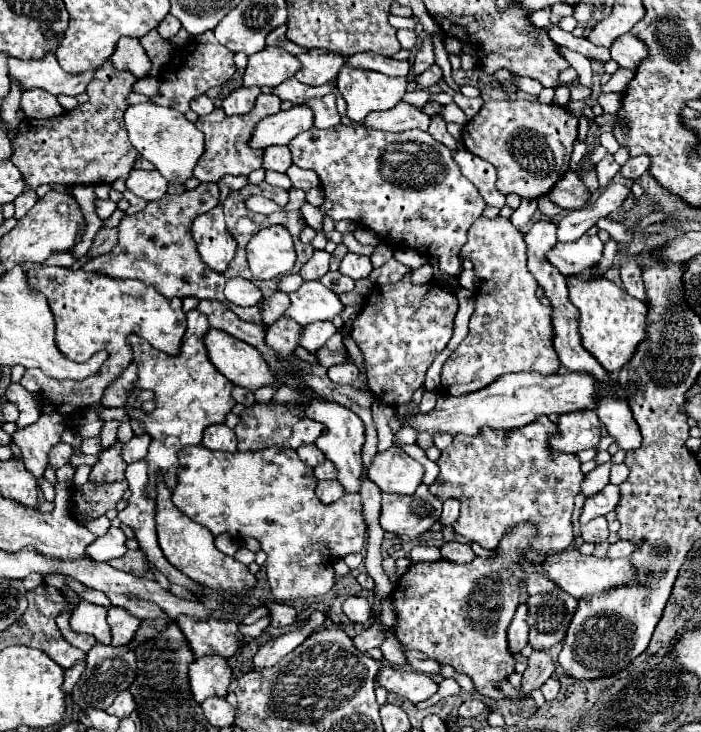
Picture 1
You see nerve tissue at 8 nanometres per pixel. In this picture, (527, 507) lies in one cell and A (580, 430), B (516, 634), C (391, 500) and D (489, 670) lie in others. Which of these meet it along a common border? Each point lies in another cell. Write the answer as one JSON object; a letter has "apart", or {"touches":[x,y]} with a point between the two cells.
{"A":{"touches":[555,437]},"B":"apart","C":{"touches":[433,494]},"D":{"touches":[516,525]}}

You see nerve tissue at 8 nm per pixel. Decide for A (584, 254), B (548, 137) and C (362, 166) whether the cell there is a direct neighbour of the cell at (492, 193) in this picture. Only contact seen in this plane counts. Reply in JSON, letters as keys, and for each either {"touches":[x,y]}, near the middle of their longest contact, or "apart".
{"A":"apart","B":{"touches":[492,165]},"C":{"touches":[468,178]}}

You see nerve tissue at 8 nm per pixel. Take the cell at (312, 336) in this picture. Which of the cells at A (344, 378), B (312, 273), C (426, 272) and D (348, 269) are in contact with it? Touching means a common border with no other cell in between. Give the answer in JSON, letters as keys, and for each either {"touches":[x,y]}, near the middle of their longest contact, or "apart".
{"A":"apart","B":"apart","C":"apart","D":"apart"}

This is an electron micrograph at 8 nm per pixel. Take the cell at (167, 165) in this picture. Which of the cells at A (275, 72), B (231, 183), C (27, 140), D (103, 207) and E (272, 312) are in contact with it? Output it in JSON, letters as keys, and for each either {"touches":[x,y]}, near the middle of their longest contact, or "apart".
{"A":"apart","B":"apart","C":{"touches":[127,133]},"D":"apart","E":"apart"}

